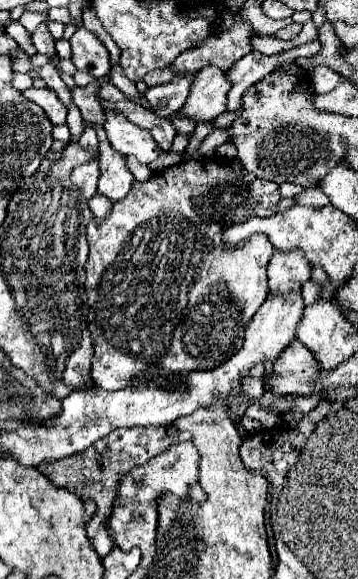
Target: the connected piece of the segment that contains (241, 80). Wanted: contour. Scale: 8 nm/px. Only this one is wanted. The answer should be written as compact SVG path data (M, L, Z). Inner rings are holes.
M313 40L291 50L272 55L272 57L262 55L258 51L252 51L250 55L242 57L228 71L228 79L232 81L232 89L228 95L228 111L236 111L242 105L244 91L250 89L254 83L258 83L258 79L264 79L266 75L270 75L282 63L293 63L299 57L310 57L320 50L319 40Z

